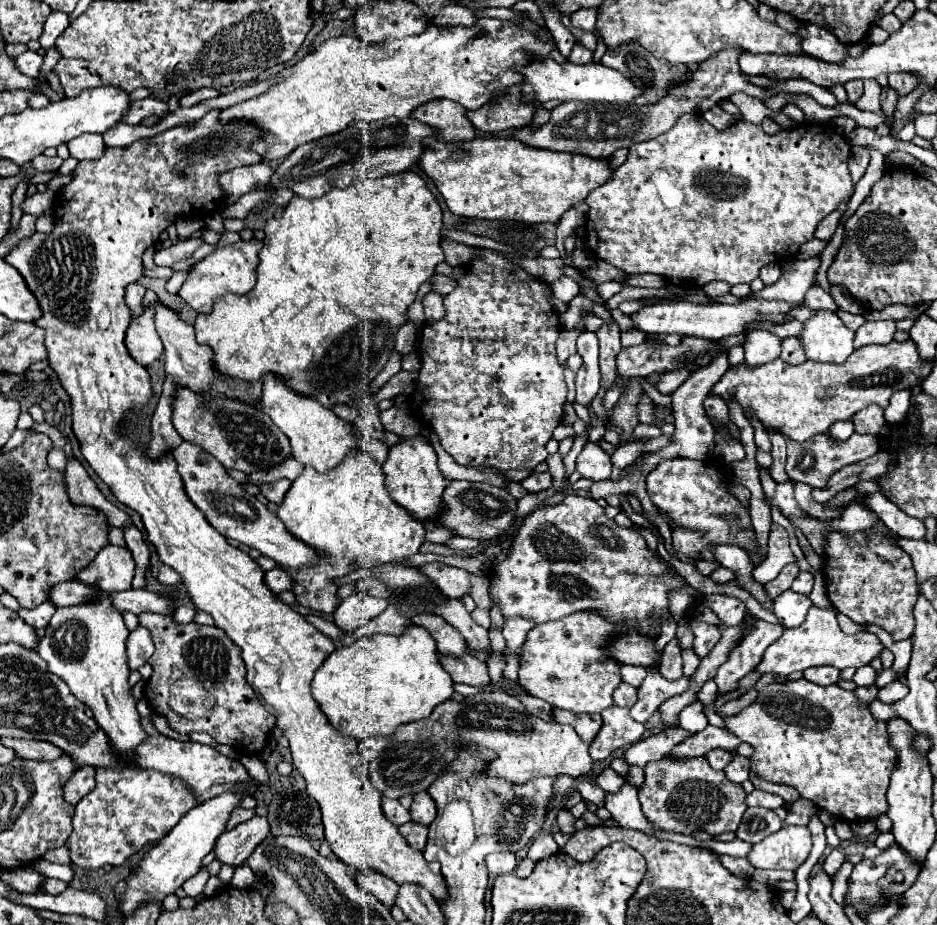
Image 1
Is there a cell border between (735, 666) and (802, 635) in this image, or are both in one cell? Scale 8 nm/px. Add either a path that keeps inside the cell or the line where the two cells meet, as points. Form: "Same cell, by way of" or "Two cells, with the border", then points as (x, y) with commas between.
Two cells, with the border (756, 671), (757, 666), (763, 660), (765, 650), (783, 635), (784, 629)

